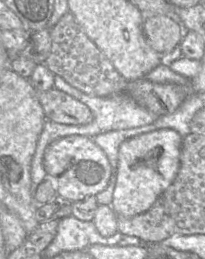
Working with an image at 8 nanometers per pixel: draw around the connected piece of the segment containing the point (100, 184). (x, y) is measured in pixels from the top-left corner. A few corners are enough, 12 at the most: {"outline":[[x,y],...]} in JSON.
{"outline":[[84,135],[44,151],[57,194],[72,202],[107,186],[110,163]]}

